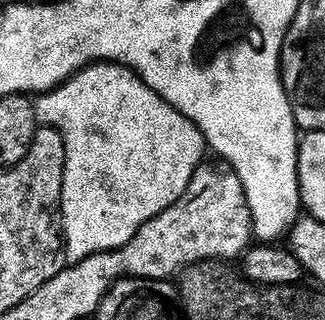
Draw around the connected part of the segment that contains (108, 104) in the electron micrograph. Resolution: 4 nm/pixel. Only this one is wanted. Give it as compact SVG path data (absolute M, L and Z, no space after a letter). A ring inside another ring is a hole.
M93 64L71 76L65 84L60 85L53 92L37 95L34 103L39 123L50 128L57 128L66 142L66 174L62 186L60 213L64 216L64 254L68 264L77 264L94 254L102 254L126 246L126 242L130 242L130 238L134 238L134 234L138 234L138 230L142 230L146 222L158 218L158 214L162 214L165 208L174 206L180 201L182 194L186 194L194 174L200 169L200 165L205 163L204 136L196 129L196 125L188 121L178 110L174 110L174 106L170 106L154 90L150 90L150 86L146 86L141 76L136 75L131 68L125 68L123 64ZM68 188L160 188L160 200L156 200L156 192L152 192L152 200L144 200L148 192L68 192Z

